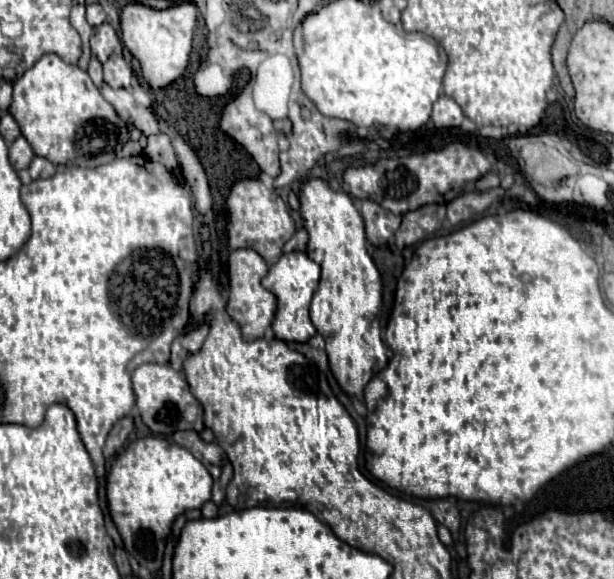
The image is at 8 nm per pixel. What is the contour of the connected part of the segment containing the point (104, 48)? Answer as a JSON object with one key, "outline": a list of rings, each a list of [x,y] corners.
{"outline":[[[102,23],[98,27],[92,29],[92,37],[90,37],[90,49],[92,55],[100,61],[106,63],[106,59],[112,55],[112,51],[120,45],[120,39],[114,31],[114,27],[110,23]]]}

